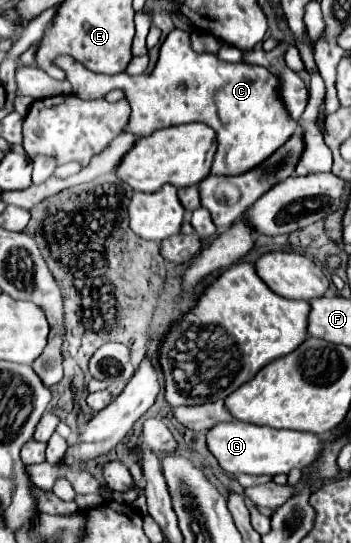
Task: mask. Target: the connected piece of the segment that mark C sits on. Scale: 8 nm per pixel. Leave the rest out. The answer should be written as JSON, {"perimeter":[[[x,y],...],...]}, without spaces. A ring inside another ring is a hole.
{"perimeter":[[[173,29],[161,45],[159,61],[151,75],[97,75],[83,65],[63,57],[65,79],[55,81],[37,65],[19,65],[17,95],[25,93],[33,99],[43,99],[61,93],[73,93],[77,97],[101,99],[111,89],[123,89],[131,103],[131,119],[125,131],[137,137],[149,135],[155,129],[199,121],[211,125],[217,131],[219,149],[211,167],[213,175],[241,175],[269,159],[297,129],[295,121],[289,121],[285,107],[277,101],[277,79],[261,65],[251,63],[227,63],[215,53],[195,53],[189,45],[189,31]]]}

